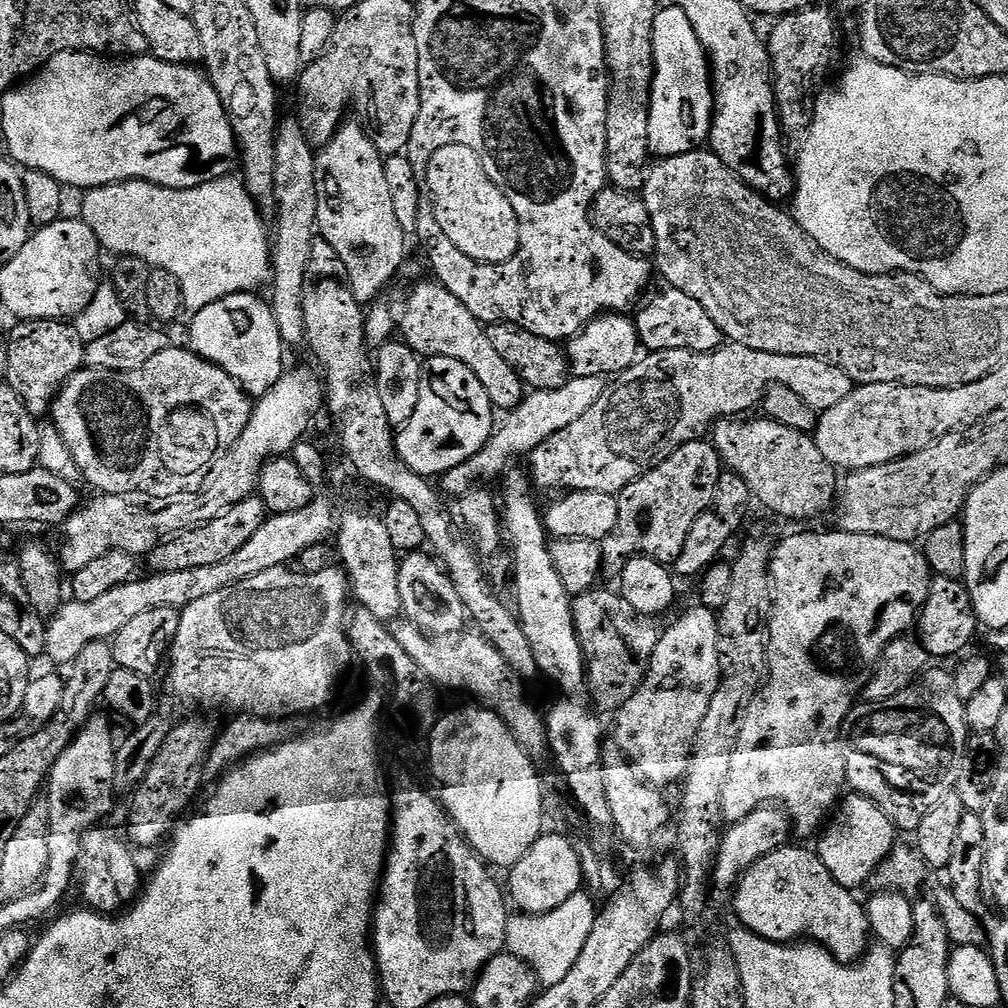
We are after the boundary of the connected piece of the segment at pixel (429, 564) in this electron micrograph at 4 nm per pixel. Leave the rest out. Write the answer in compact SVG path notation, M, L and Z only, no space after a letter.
M424 550L407 553L400 560L398 592L403 615L411 623L417 624L422 632L430 636L455 637L465 631L466 613L462 606L462 598L458 598L454 582L448 577L444 565L435 555Z

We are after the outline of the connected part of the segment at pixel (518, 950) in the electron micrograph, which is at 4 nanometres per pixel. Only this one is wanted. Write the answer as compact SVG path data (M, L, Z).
M581 890L574 893L569 900L562 902L562 906L541 916L516 914L508 921L504 939L507 951L533 968L541 989L558 986L558 982L562 982L562 978L566 978L566 974L574 970L574 962L578 962L582 946L586 946L586 938L590 938L598 908L586 892Z

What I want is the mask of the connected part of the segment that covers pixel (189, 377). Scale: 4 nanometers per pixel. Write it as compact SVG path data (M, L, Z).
M177 346L166 348L161 353L154 354L140 369L126 370L125 372L112 372L110 369L85 366L79 372L74 373L57 391L50 404L51 423L60 432L62 442L69 450L71 463L74 465L75 470L77 468L84 475L84 480L90 487L96 488L92 490L106 496L139 494L141 497L164 496L160 498L179 498L199 489L204 482L208 469L211 468L219 456L231 452L234 442L238 442L242 430L246 430L246 422L249 416L252 415L254 404L248 393L244 391L243 386L234 378L230 378L230 374L226 374L226 370L222 370L217 364L212 364L209 360L203 360L195 352L187 347L184 348L177 348Z

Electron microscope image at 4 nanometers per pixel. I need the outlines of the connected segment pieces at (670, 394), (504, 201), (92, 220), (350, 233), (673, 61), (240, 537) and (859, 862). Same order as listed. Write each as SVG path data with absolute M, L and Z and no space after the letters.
M731 342L721 344L713 352L675 348L648 352L645 357L645 360L644 357L637 359L625 372L619 373L605 387L602 398L598 398L598 402L594 402L594 406L590 406L590 410L586 410L578 422L570 422L566 430L558 430L558 434L532 451L530 479L537 489L560 488L569 492L598 490L619 494L630 482L666 462L674 450L686 442L703 437L715 421L751 413L748 411L752 403L755 400L757 403L772 384L790 386L790 390L794 390L794 394L798 394L798 398L802 398L802 402L806 402L806 406L813 408L817 414L838 406L838 402L849 396L854 387L853 380L838 365L830 364L827 360L813 356L770 354Z
M460 143L441 144L427 164L427 195L430 194L435 222L441 226L448 241L454 243L462 254L483 264L501 264L516 256L521 242L520 223L510 200L498 189L496 183L486 174L481 159L474 150Z
M234 176L208 178L193 183L193 188L164 188L145 180L119 180L105 188L87 189L79 215L94 230L96 242L105 253L142 258L152 268L165 268L174 274L178 286L182 286L184 307L194 314L230 294L259 289L259 284L270 276L270 232L264 229L265 217L244 188L243 179L235 180Z
M359 123L347 124L337 128L332 141L316 152L316 185L318 186L316 227L322 239L330 242L334 250L338 250L338 258L342 258L346 266L346 274L350 278L354 298L362 306L368 306L379 297L376 295L392 279L397 279L400 267L406 261L404 255L406 233L402 230L402 226L398 226L398 218L394 214L394 201L390 199L390 186L386 186L385 157L380 155L372 137Z
M675 6L661 7L652 31L652 100L648 104L648 146L657 157L681 156L697 151L712 131L712 89L708 58L690 26L690 18Z
M253 494L242 502L230 506L218 518L210 522L200 524L197 528L186 528L183 532L177 532L175 536L167 537L156 545L153 552L149 552L146 563L153 573L173 572L174 570L194 570L198 566L214 566L222 562L222 558L228 558L246 544L258 532L270 513L259 495Z
M847 793L842 799L827 828L821 835L817 855L839 885L857 889L871 879L881 861L887 859L895 847L896 827L876 803L860 793Z

